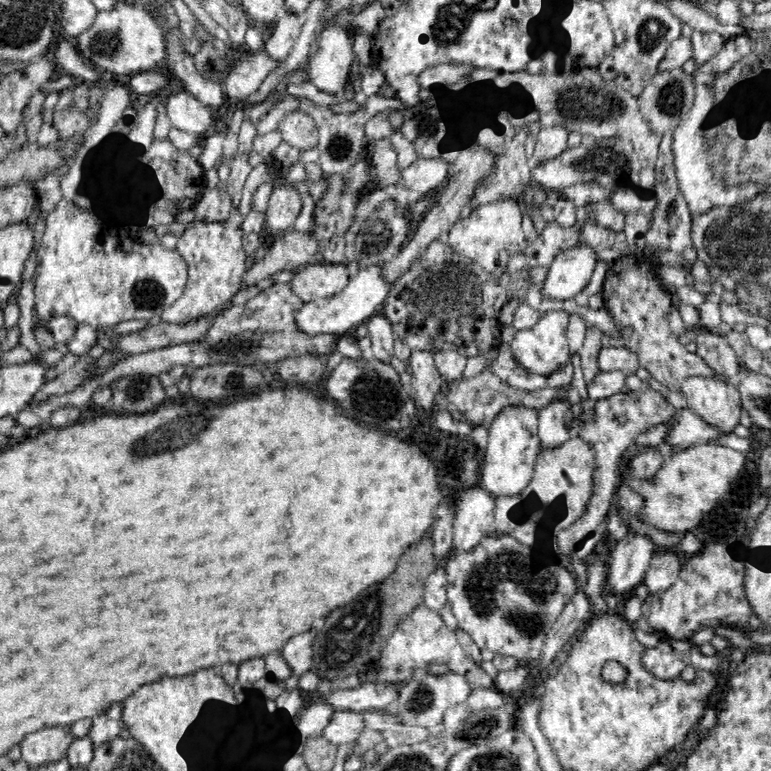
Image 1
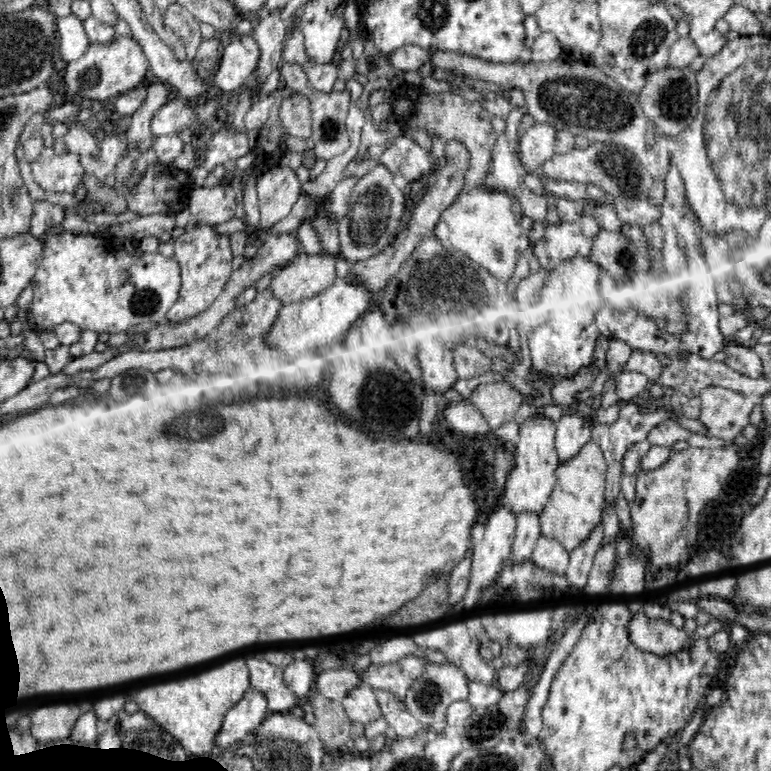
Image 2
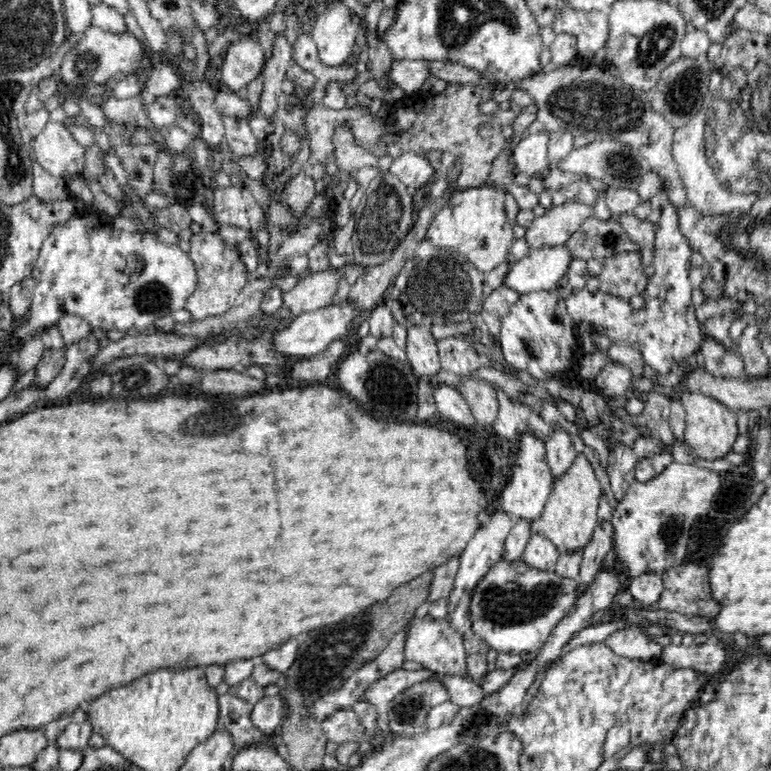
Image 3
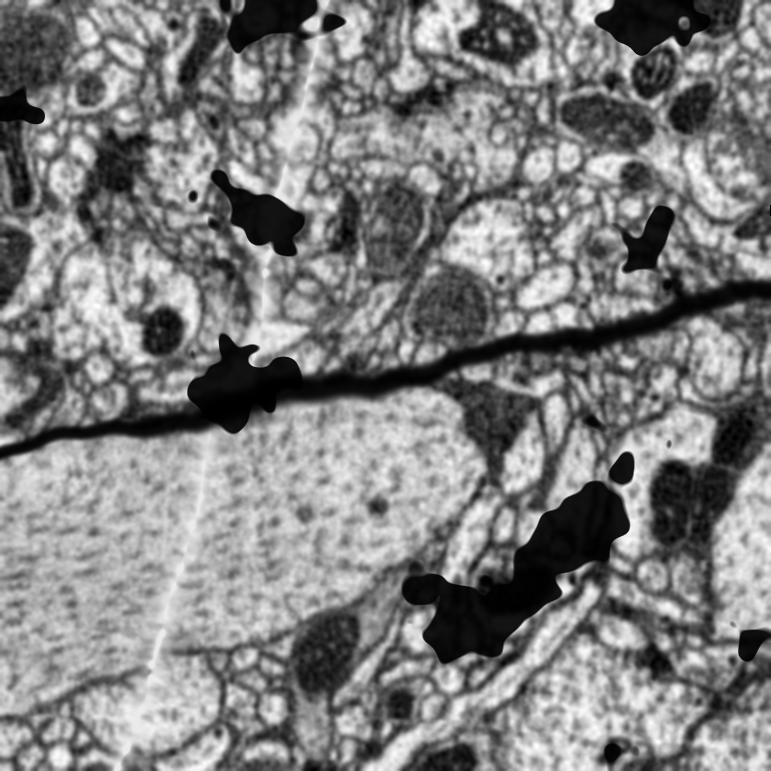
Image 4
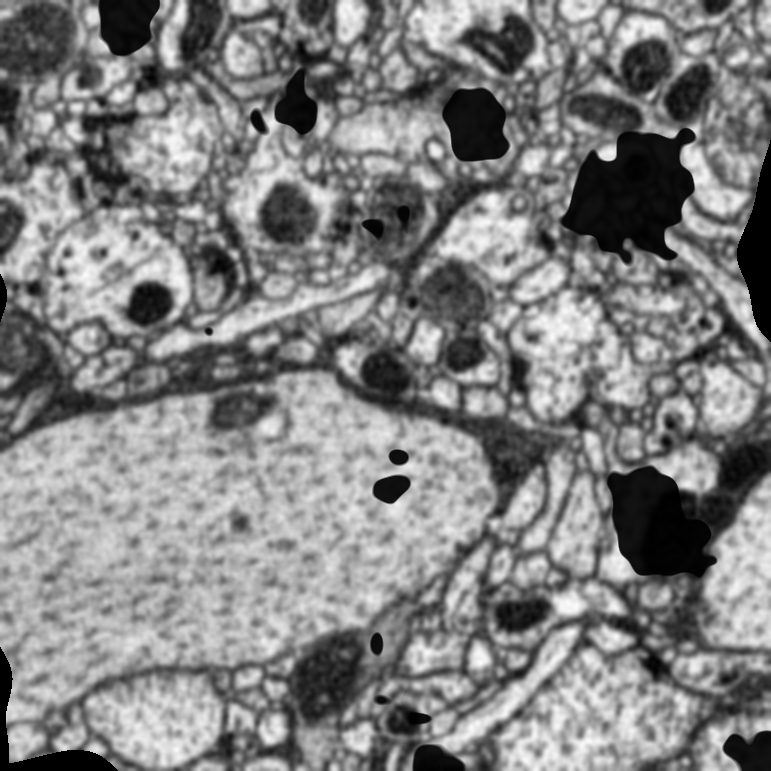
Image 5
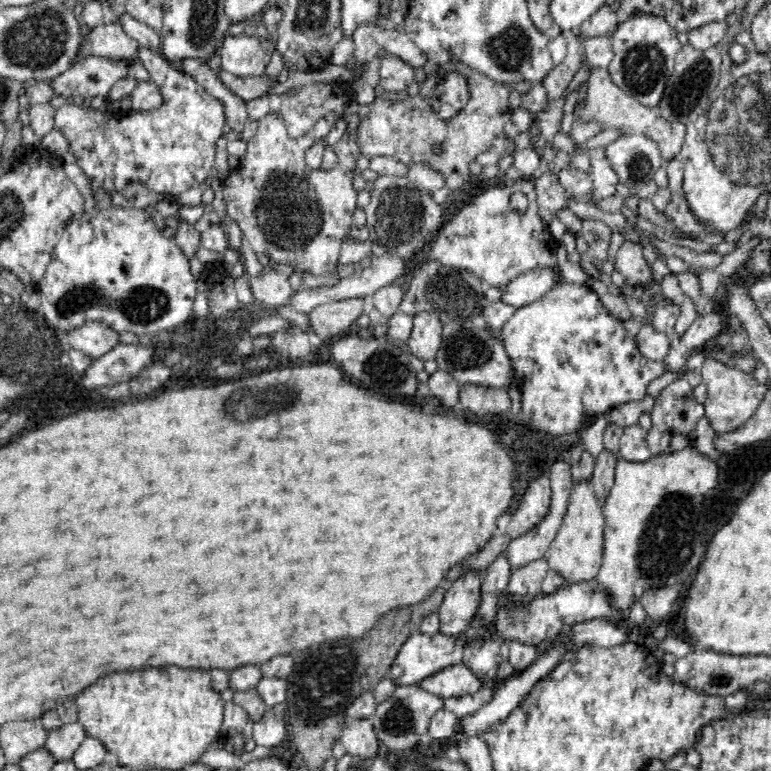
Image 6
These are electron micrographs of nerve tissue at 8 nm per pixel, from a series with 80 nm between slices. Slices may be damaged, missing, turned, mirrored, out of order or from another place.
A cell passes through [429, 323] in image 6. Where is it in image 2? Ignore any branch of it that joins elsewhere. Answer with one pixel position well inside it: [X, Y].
[437, 361]

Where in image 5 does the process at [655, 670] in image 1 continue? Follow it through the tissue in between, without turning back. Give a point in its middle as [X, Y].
[612, 640]

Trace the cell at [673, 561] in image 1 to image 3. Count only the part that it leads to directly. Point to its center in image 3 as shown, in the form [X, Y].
[647, 589]

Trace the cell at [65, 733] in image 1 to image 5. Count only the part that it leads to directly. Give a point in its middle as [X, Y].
[19, 741]

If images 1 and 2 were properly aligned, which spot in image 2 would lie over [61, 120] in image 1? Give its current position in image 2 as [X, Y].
[52, 151]

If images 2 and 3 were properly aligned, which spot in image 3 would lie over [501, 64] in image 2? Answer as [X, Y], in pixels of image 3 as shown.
[511, 74]

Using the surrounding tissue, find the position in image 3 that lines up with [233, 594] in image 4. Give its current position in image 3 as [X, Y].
[233, 607]

